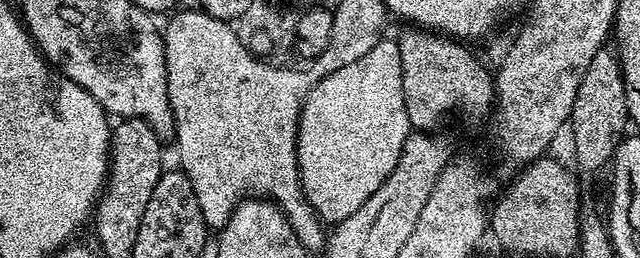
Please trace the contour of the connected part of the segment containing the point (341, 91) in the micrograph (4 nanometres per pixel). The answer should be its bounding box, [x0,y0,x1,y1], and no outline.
[297,38,412,226]

